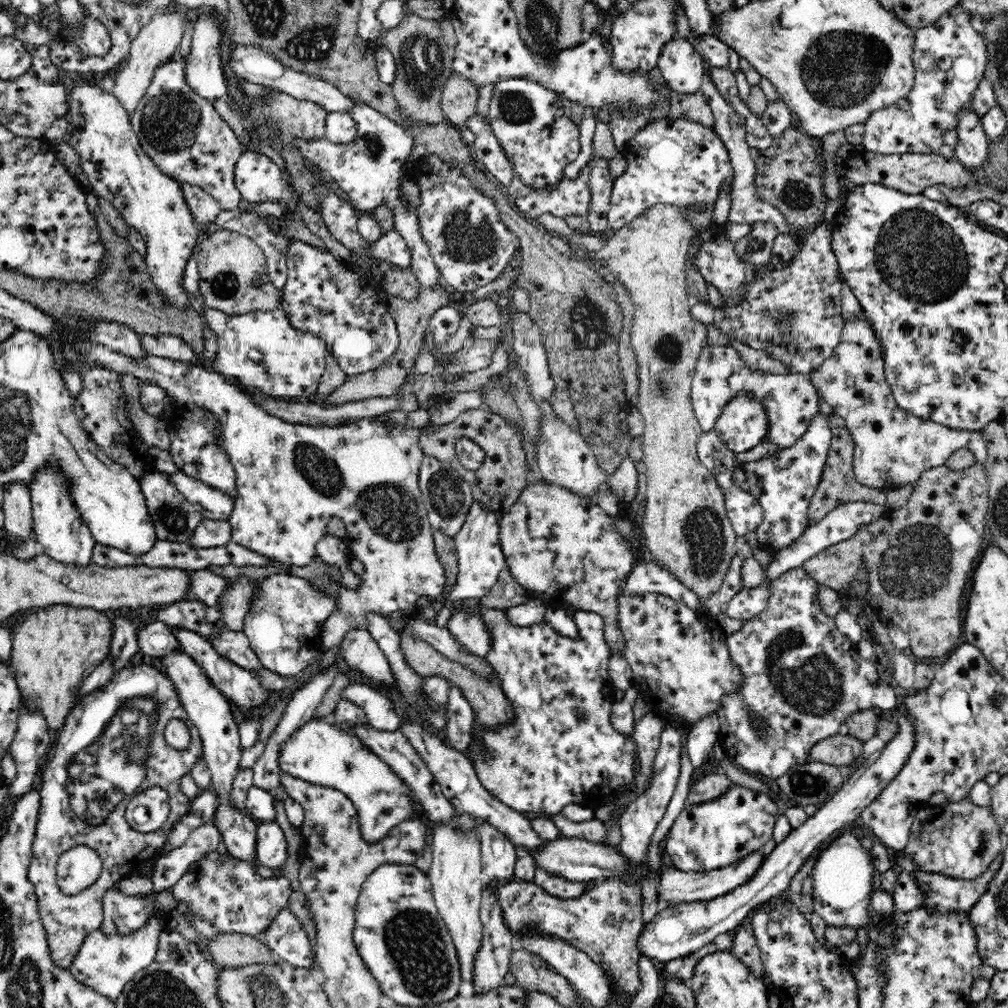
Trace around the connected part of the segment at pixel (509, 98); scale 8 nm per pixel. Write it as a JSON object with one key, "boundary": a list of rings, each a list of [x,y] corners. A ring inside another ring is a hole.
{"boundary":[[[510,78],[496,83],[488,116],[514,171],[532,189],[553,187],[563,177],[564,168],[580,154],[578,125],[568,118],[562,98],[538,82]]]}

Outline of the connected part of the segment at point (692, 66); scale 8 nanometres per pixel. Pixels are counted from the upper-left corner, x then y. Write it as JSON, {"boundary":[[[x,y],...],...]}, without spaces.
{"boundary":[[[672,37],[662,47],[657,67],[670,90],[694,94],[701,90],[706,63],[691,42]]]}

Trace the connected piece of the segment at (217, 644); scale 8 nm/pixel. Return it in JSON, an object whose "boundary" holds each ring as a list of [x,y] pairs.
{"boundary":[[[226,629],[208,639],[220,656],[228,658],[253,674],[256,674],[257,668],[262,665],[249,643],[249,638],[243,632]]]}

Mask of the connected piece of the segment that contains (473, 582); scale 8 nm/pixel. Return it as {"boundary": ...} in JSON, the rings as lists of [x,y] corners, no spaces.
{"boundary":[[[474,501],[462,528],[454,536],[458,558],[458,576],[454,586],[447,591],[446,602],[464,598],[482,598],[496,584],[500,572],[504,570],[506,558],[499,543],[499,519],[501,516]]]}

